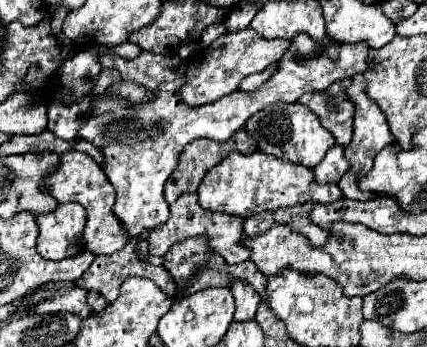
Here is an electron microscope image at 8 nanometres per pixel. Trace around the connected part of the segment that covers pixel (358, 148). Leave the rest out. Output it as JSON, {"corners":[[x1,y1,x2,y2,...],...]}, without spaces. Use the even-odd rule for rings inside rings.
{"corners":[[362,75,348,77,348,79,344,79,342,83,344,83,344,87,346,87,348,97,352,99,352,103,354,103,354,107,356,107,356,115,354,115,354,137,352,137,350,145,344,149,344,155,346,155,346,161,350,163,350,169,342,175,342,179,338,181,338,187,348,199,358,201,366,201,366,199,372,199,372,197,376,199,378,195,372,195,370,191,362,191,362,189,358,187,358,179,372,169,372,163,374,163,374,157,378,155,378,151,382,151,384,147,394,145,394,135,390,135,390,127,388,127,386,117,382,115,380,107,374,105,374,101,370,101,368,95,364,93,364,79,362,79]]}

